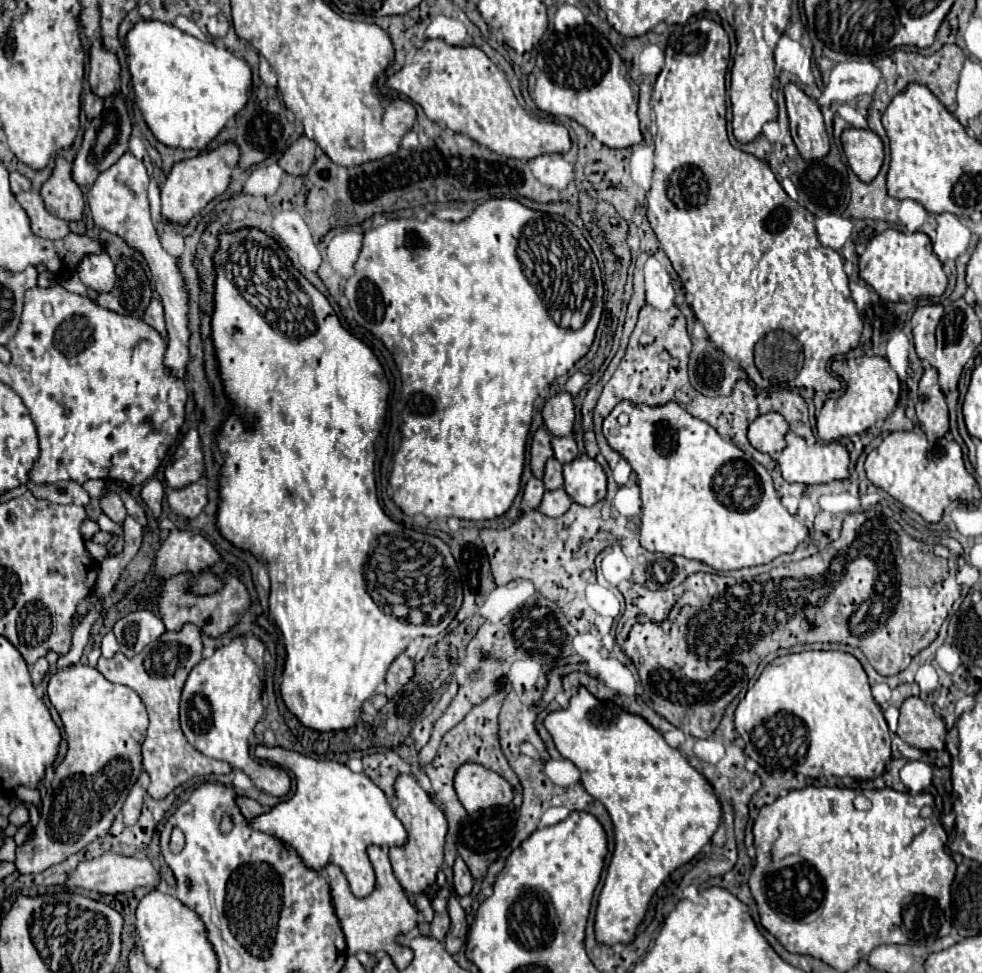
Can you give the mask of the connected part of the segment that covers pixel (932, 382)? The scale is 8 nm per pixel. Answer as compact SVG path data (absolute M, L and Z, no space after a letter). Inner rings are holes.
M927 368L923 378L919 380L917 396L913 398L918 424L927 434L927 438L933 442L937 438L943 438L949 430L949 414L947 414L947 402L945 394L939 388L937 382L937 370Z

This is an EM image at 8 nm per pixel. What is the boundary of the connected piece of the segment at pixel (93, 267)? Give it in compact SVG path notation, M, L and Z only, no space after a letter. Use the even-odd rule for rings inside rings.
M107 252L91 254L89 258L85 258L85 262L81 262L81 266L77 268L77 274L81 282L95 292L111 292L117 282L115 264Z

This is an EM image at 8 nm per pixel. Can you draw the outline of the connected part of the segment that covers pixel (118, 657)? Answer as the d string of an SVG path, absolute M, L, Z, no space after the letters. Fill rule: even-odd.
M189 624L183 626L179 632L165 632L157 642L147 646L141 654L135 658L125 658L121 652L115 654L115 658L99 658L97 668L101 674L111 680L119 682L123 686L129 686L139 694L143 700L147 712L149 712L149 728L147 728L147 738L143 742L143 770L149 774L151 784L149 784L149 794L155 800L167 798L179 784L187 782L189 778L195 776L205 776L205 774L229 774L233 768L227 762L213 760L197 752L187 738L181 732L179 726L179 698L181 690L185 684L185 678L193 670L195 664L201 662L201 632L197 626Z

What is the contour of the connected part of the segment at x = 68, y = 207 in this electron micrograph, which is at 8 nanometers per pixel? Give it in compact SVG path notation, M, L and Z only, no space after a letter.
M57 158L51 178L41 188L41 198L47 210L61 220L79 222L83 218L85 198L71 176L71 164L65 158Z

